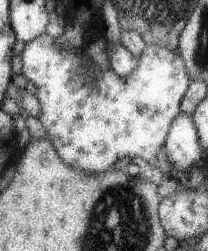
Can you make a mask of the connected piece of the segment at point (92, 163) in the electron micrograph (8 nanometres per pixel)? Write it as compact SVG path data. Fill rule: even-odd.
M43 32L24 44L19 53L21 72L27 81L36 87L34 93L38 100L38 121L44 127L47 138L54 151L66 165L86 171L100 173L111 168L122 157L130 160L143 159L150 166L157 165L157 153L164 145L172 119L178 115L179 103L190 83L182 58L177 52L170 51L165 45L150 43L144 45L140 57L134 57L136 65L130 75L116 75L111 65L99 67L90 60L85 48L59 46L55 39ZM92 74L92 83L84 85L82 77Z

